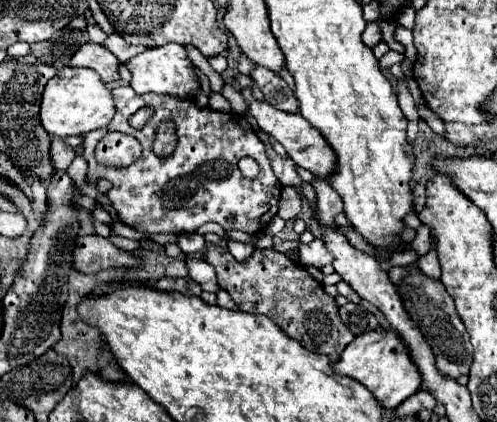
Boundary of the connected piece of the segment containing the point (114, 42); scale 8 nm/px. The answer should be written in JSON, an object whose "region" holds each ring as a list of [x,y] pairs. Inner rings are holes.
{"region":[[[119,33],[109,35],[107,41],[105,41],[105,47],[107,47],[119,61],[123,61],[123,63],[125,63],[127,59],[131,59],[133,55],[137,55],[137,53],[141,53],[141,51],[147,49],[145,45],[129,45]]]}

